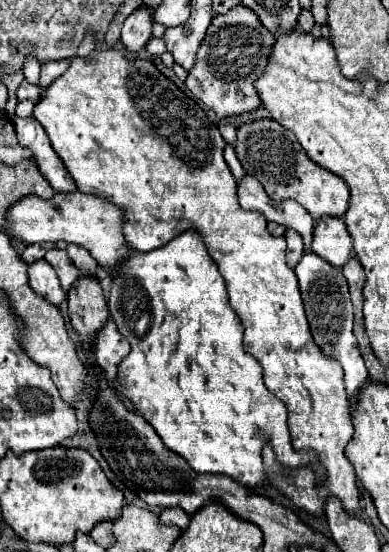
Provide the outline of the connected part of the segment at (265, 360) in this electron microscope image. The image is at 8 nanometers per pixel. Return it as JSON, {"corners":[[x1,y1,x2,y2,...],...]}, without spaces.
{"corners":[[92,51,88,57,76,55,70,59,70,67,42,91,32,115,46,129,54,151,66,165,78,191,108,199,122,209,122,233,132,249,144,253,154,251,190,227,196,227,202,233,208,253,226,281,230,305,244,325,244,351,262,365,266,387,280,401,284,401,288,409,292,447,314,451,316,465,326,471,326,479,318,483,316,471,310,465,298,469,282,467,276,461,270,443,266,443,262,459,268,483,298,509,314,517,324,515,330,495,340,499,346,513,352,513,360,503,360,489,356,485,354,467,344,455,344,447,352,437,352,419,342,367,336,359,324,355,310,335,298,291,298,279,294,269,286,265,286,239,268,233,268,221,264,215,242,211,238,205,236,179,222,157,224,139,218,127,206,117,204,109,194,99,184,95,184,91,180,91,168,77,164,77,150,59,128,61,122,51]]}

